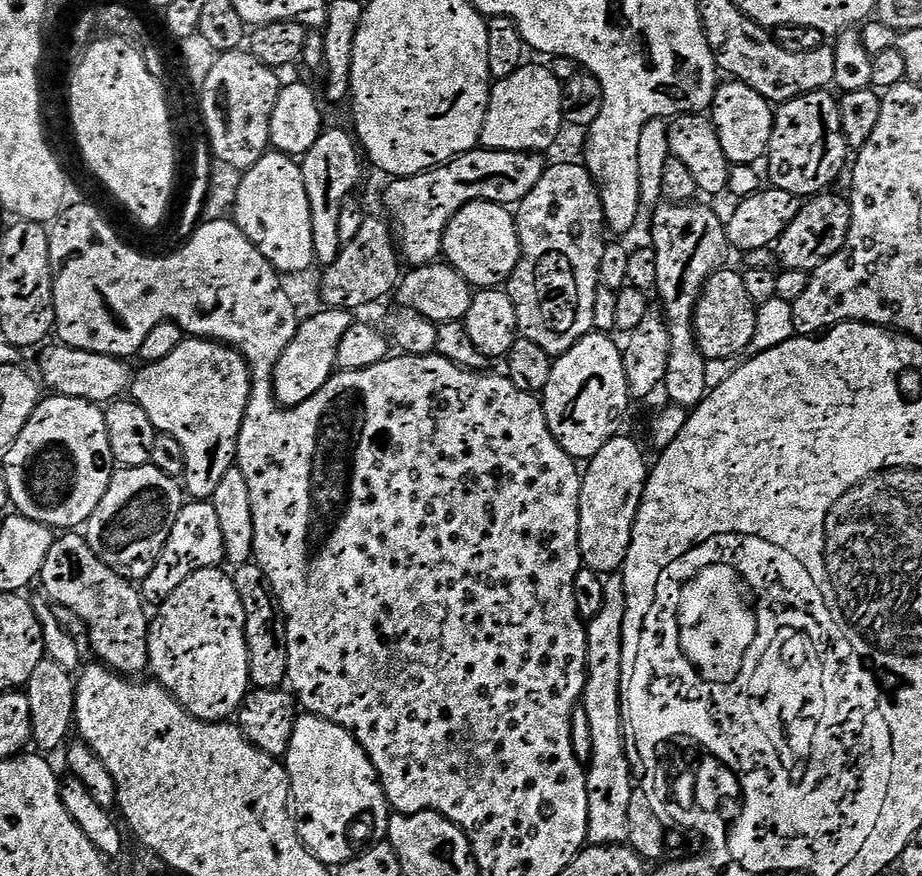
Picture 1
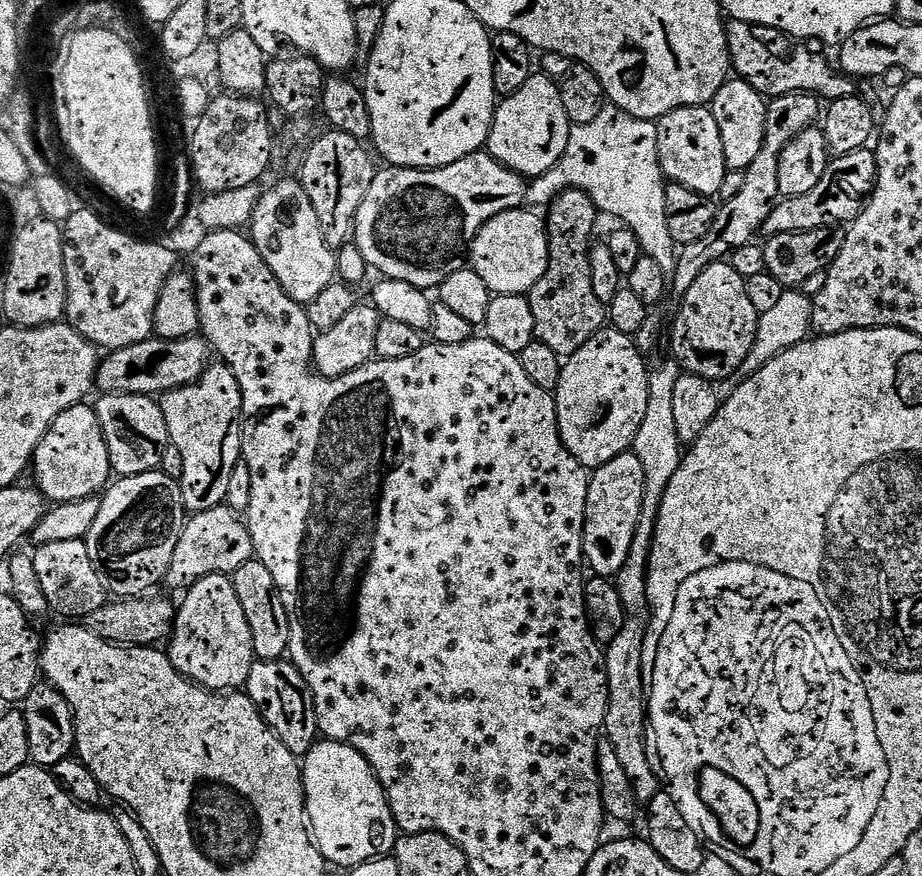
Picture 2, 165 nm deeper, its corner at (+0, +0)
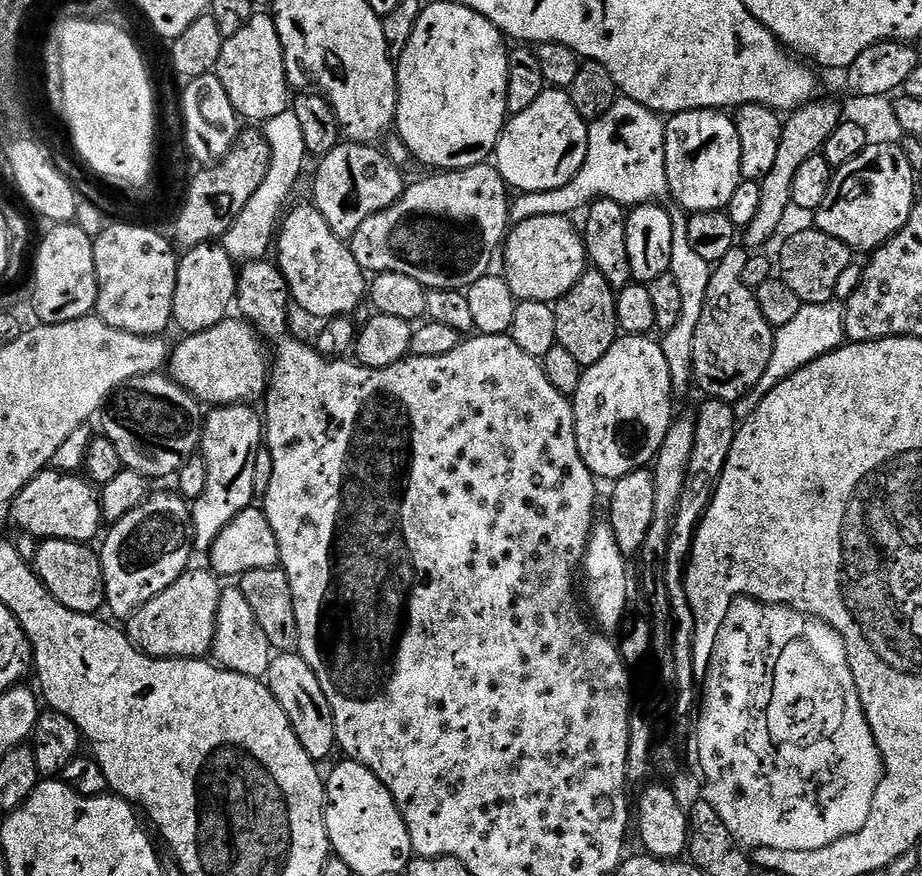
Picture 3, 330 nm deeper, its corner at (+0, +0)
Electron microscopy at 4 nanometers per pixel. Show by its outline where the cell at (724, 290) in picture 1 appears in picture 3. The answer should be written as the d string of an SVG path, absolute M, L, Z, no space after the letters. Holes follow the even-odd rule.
M736 255L725 256L712 268L704 308L692 332L695 387L700 387L705 397L727 402L737 402L758 386L770 364L774 335L758 306L755 291L747 288L740 277L745 257Z

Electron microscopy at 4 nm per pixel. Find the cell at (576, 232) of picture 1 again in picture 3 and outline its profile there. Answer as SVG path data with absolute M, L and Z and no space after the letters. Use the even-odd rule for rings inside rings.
M585 271L580 281L555 301L554 313L557 345L570 350L570 354L574 354L574 358L582 366L598 362L598 358L602 358L602 354L618 338L616 292L608 279L595 271Z

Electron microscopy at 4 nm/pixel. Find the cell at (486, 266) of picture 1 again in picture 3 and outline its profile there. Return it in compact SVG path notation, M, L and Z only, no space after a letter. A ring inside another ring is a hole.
M565 216L530 217L517 223L504 244L504 281L517 301L542 300L555 302L572 285L580 281L586 271L586 253L581 233Z

